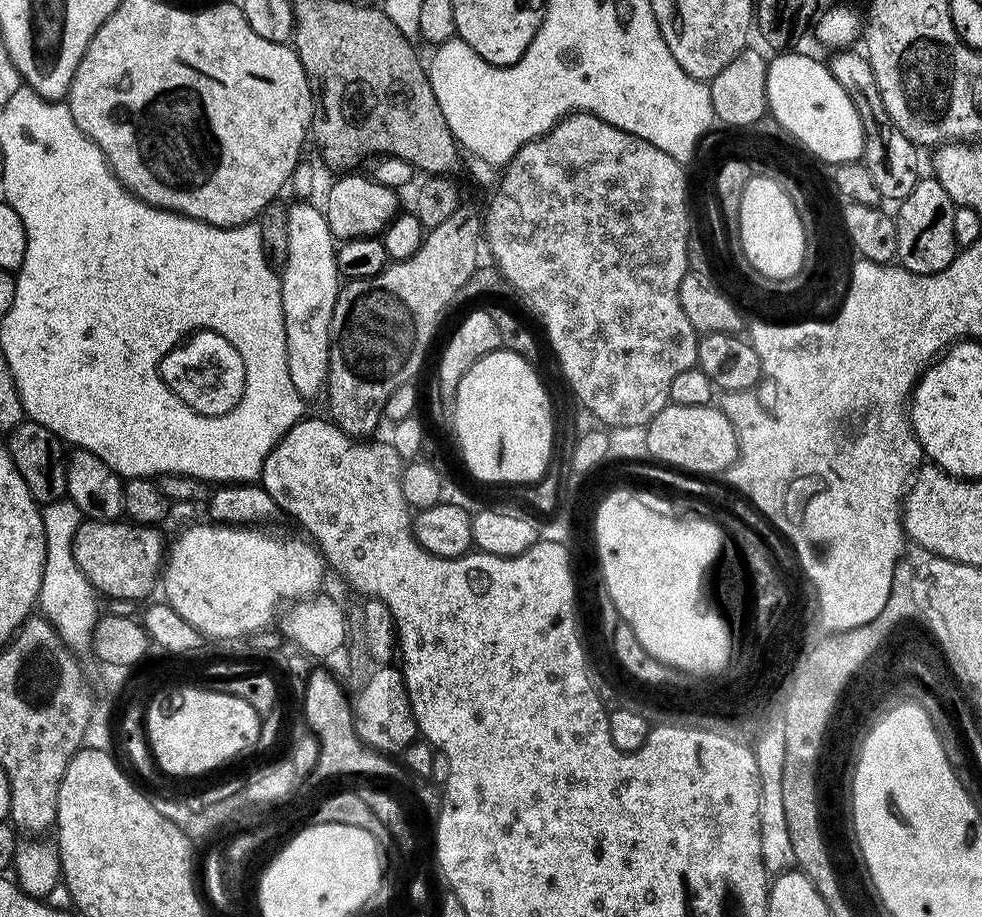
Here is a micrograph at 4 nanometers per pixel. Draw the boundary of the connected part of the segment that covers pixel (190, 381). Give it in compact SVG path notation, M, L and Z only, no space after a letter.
M194 332L164 356L160 377L182 403L203 416L225 416L238 406L246 390L246 366L242 354L217 332Z

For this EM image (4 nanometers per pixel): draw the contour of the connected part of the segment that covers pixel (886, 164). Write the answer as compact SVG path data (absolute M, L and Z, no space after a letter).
M856 50L833 51L831 53L832 60L829 59L827 61L828 69L834 74L834 78L842 86L842 90L846 90L850 102L854 102L854 106L858 110L860 121L864 127L864 155L862 162L866 166L866 170L870 170L874 186L878 186L878 194L881 201L893 200L893 202L899 202L906 199L910 194L910 190L914 190L914 186L918 186L918 182L922 178L919 156L921 153L918 151L917 145L912 144L910 138L906 138L906 134L902 134L902 130L898 130L898 126L894 126L890 114L886 114L886 106L882 102L882 94L878 90L878 82L874 78L874 70L870 70L870 62L867 55L857 52Z

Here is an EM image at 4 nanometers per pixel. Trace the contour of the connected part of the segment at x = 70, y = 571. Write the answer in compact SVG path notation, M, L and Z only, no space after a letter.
M70 499L50 502L43 505L40 517L44 523L46 538L46 566L42 574L40 587L39 611L42 616L56 629L64 643L73 650L88 648L92 642L92 632L96 622L102 615L101 601L91 582L84 576L78 562L72 556L72 536L78 530L82 517L78 506Z

